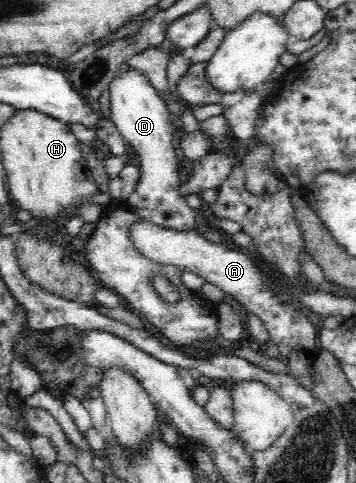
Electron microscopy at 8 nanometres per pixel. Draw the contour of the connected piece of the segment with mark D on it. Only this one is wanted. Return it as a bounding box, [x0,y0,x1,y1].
[107,62,201,232]

